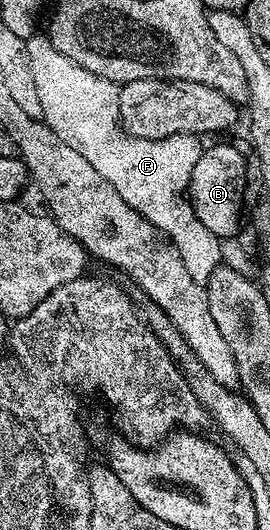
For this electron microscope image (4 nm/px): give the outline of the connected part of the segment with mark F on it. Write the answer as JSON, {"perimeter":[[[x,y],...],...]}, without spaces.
{"perimeter":[[[37,32],[27,39],[26,52],[30,56],[30,76],[38,87],[44,125],[49,126],[67,146],[74,148],[74,152],[78,152],[78,156],[82,156],[82,160],[86,160],[86,164],[90,164],[90,168],[94,168],[94,172],[102,176],[102,180],[109,182],[114,192],[118,192],[118,196],[122,196],[122,200],[130,204],[130,208],[150,220],[154,228],[161,230],[171,240],[174,248],[178,248],[178,256],[182,256],[182,264],[186,264],[186,272],[190,272],[196,282],[207,283],[214,268],[221,266],[222,258],[216,247],[219,245],[208,239],[206,224],[202,224],[202,220],[198,220],[198,216],[192,211],[188,195],[194,164],[198,164],[200,159],[201,139],[195,134],[175,134],[158,140],[136,138],[124,129],[120,121],[120,86],[117,83],[102,76],[94,76],[94,72],[86,72],[86,68],[70,60],[70,56],[62,56],[62,52],[58,52],[58,48],[54,48],[54,44],[48,39],[47,33]]]}

